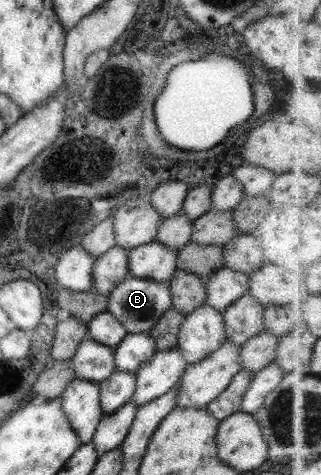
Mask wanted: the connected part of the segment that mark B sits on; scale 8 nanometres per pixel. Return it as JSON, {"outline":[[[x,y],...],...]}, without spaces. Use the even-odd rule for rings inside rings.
{"outline":[[[130,275],[109,292],[106,311],[117,318],[128,333],[137,333],[146,332],[170,306],[171,294],[166,282],[156,282]]]}

